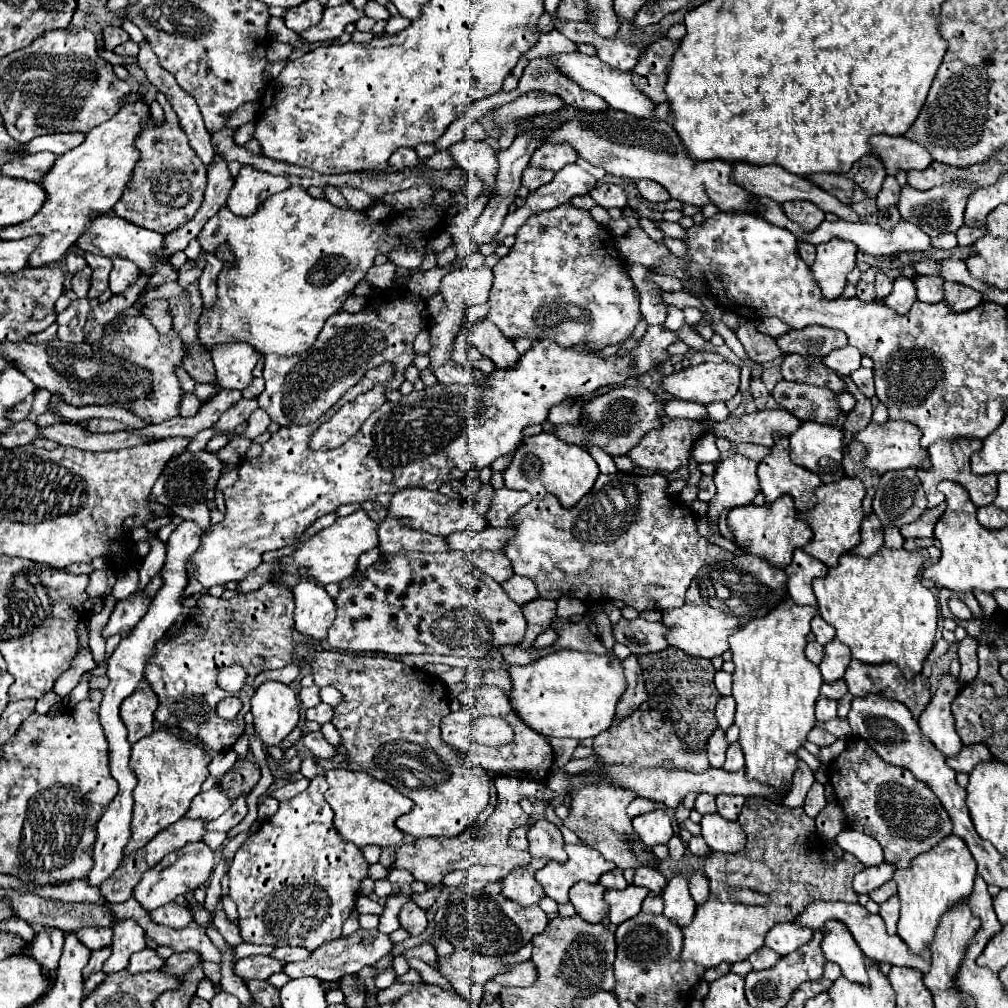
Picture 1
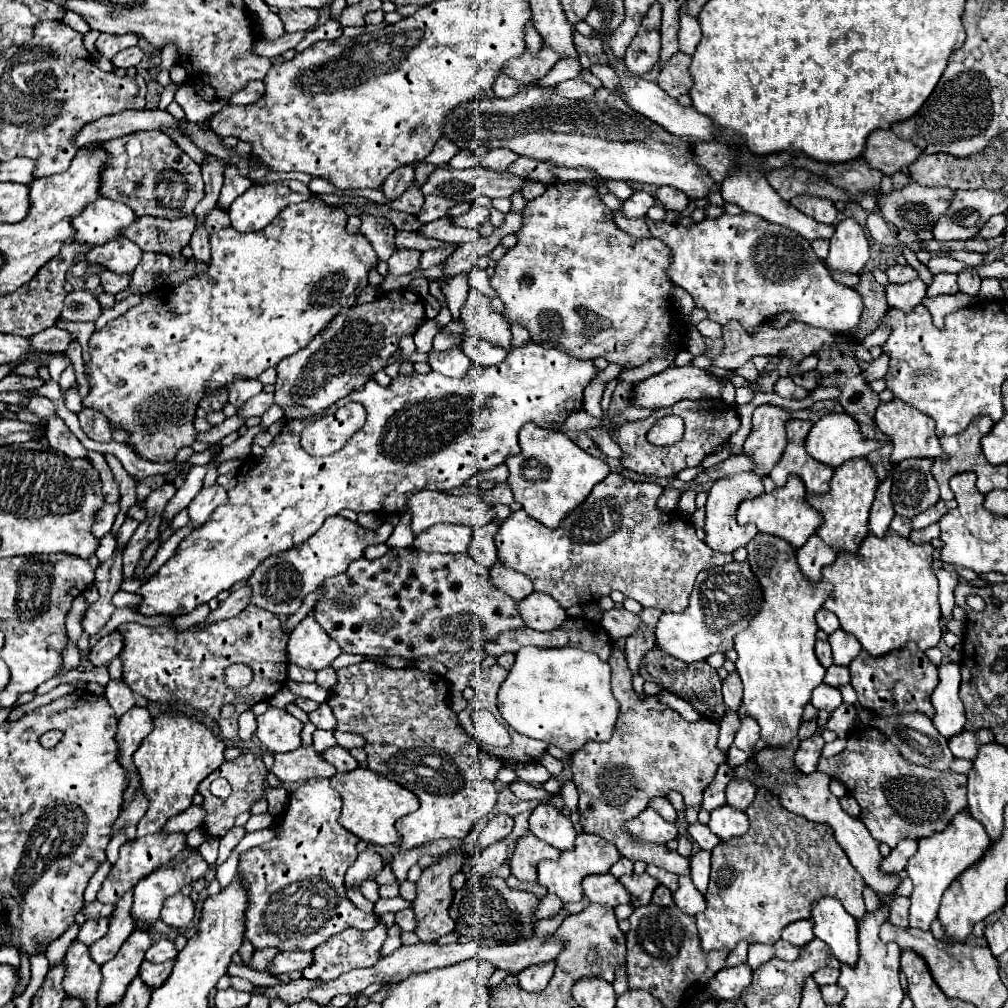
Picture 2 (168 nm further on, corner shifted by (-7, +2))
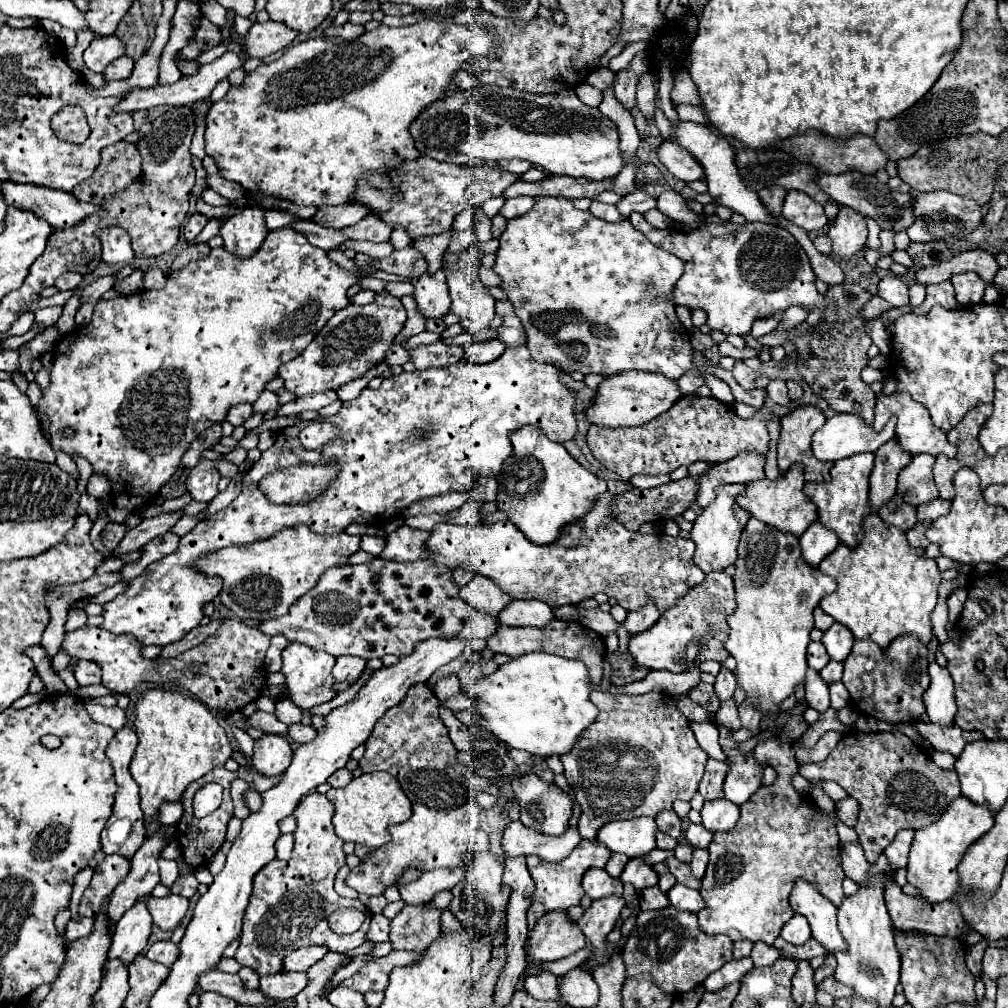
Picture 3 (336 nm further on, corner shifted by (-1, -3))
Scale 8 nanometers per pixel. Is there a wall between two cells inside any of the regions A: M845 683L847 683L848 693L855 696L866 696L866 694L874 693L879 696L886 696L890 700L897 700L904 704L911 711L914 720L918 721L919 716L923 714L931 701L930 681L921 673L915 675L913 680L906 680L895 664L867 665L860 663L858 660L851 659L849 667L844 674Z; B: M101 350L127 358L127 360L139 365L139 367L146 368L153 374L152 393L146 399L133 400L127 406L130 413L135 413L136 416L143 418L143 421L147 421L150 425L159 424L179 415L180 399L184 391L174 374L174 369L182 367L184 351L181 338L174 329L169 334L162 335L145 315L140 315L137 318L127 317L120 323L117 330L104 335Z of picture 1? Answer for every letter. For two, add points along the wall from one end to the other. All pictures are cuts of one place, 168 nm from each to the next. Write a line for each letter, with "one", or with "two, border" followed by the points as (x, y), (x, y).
A: one
B: one

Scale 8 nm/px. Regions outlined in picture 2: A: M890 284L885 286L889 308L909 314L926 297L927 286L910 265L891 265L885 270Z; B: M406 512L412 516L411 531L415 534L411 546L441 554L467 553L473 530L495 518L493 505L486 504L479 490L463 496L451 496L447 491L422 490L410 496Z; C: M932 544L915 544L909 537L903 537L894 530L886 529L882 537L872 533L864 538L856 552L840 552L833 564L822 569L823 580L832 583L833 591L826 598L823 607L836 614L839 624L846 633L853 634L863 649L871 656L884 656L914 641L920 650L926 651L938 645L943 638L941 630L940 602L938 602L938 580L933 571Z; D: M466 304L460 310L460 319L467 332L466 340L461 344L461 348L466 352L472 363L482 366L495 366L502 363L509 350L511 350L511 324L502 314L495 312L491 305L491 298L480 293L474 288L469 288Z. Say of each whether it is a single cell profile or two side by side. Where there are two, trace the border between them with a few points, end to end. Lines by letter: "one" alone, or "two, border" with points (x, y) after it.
A: two, border (917, 278), (905, 282), (890, 283)
B: two, border (473, 529), (465, 524), (441, 522), (430, 525), (415, 534)
C: one
D: two, border (467, 337), (481, 337), (508, 350)

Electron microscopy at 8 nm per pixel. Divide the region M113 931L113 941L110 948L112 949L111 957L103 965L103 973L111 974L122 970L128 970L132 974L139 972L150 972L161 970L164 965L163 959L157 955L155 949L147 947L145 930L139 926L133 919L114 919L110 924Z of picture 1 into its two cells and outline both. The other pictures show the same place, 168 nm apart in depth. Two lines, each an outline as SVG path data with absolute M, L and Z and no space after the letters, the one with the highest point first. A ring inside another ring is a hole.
M114 919L110 924L113 931L111 957L103 965L103 973L111 974L125 970L133 953L148 948L145 930L133 919Z
M144 948L140 952L133 953L133 955L131 955L131 959L129 959L129 965L127 965L126 970L132 974L137 974L139 972L161 970L163 965L164 961L157 955L155 949Z

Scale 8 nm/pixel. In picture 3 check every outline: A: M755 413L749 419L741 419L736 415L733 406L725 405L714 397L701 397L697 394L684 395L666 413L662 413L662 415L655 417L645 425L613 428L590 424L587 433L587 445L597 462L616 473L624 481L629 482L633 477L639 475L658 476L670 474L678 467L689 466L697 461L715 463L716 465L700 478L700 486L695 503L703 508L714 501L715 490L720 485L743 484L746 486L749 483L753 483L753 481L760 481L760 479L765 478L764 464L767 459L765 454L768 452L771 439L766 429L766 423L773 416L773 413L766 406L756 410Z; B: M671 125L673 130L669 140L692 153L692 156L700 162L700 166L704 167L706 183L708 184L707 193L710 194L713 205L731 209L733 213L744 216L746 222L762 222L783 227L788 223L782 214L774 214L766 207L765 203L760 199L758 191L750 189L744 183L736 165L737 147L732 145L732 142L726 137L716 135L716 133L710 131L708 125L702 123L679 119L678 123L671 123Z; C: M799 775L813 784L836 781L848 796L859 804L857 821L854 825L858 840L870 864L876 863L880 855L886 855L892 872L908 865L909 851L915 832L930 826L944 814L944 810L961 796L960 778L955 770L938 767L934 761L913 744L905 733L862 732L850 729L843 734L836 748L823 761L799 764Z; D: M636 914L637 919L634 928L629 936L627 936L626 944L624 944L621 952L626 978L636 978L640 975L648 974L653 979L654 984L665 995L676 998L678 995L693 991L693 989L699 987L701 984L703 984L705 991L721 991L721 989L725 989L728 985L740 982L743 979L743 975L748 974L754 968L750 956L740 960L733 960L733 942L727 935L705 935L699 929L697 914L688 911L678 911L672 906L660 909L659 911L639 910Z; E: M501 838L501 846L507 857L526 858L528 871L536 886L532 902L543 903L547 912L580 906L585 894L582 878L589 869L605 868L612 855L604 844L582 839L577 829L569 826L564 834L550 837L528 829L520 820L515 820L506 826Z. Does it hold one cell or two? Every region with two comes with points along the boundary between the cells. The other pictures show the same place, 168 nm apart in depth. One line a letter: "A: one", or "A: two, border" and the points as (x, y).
A: two, border (764, 454), (755, 450), (744, 449), (732, 458), (716, 464)
B: one
C: two, border (915, 831), (912, 828), (902, 829), (885, 847), (883, 854)
D: two, border (732, 960), (728, 960), (712, 972), (703, 983)
E: two, border (581, 838), (564, 858), (556, 862), (543, 861), (533, 854), (524, 857)

